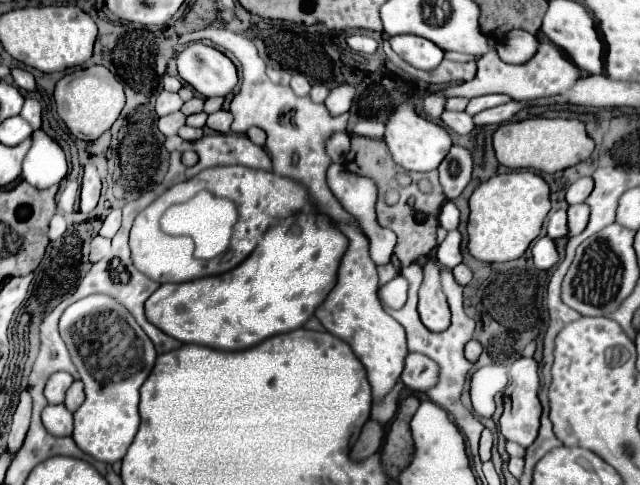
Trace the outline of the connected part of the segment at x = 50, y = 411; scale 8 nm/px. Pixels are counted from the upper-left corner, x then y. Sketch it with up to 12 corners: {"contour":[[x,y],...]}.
{"contour":[[64,404],[46,406],[42,422],[52,436],[72,436]]}

